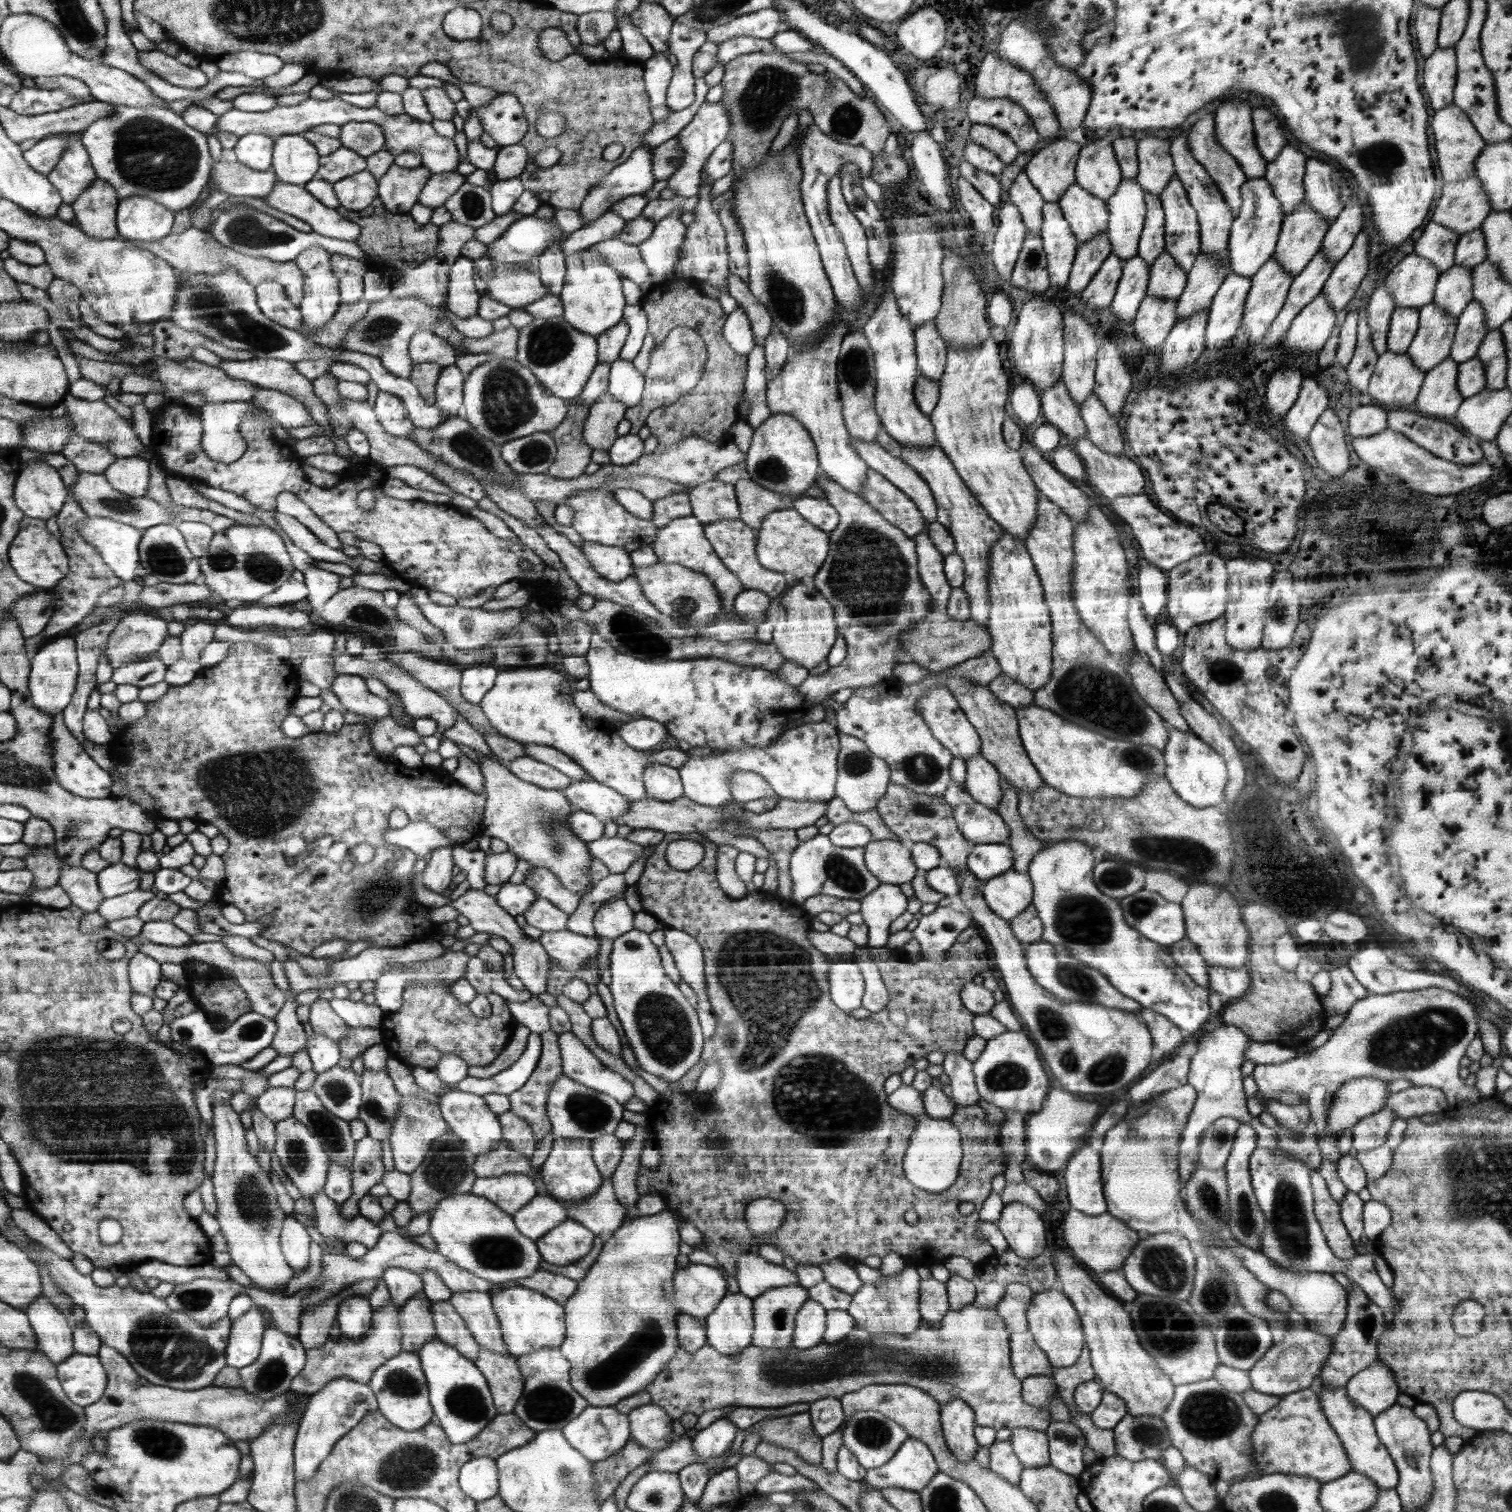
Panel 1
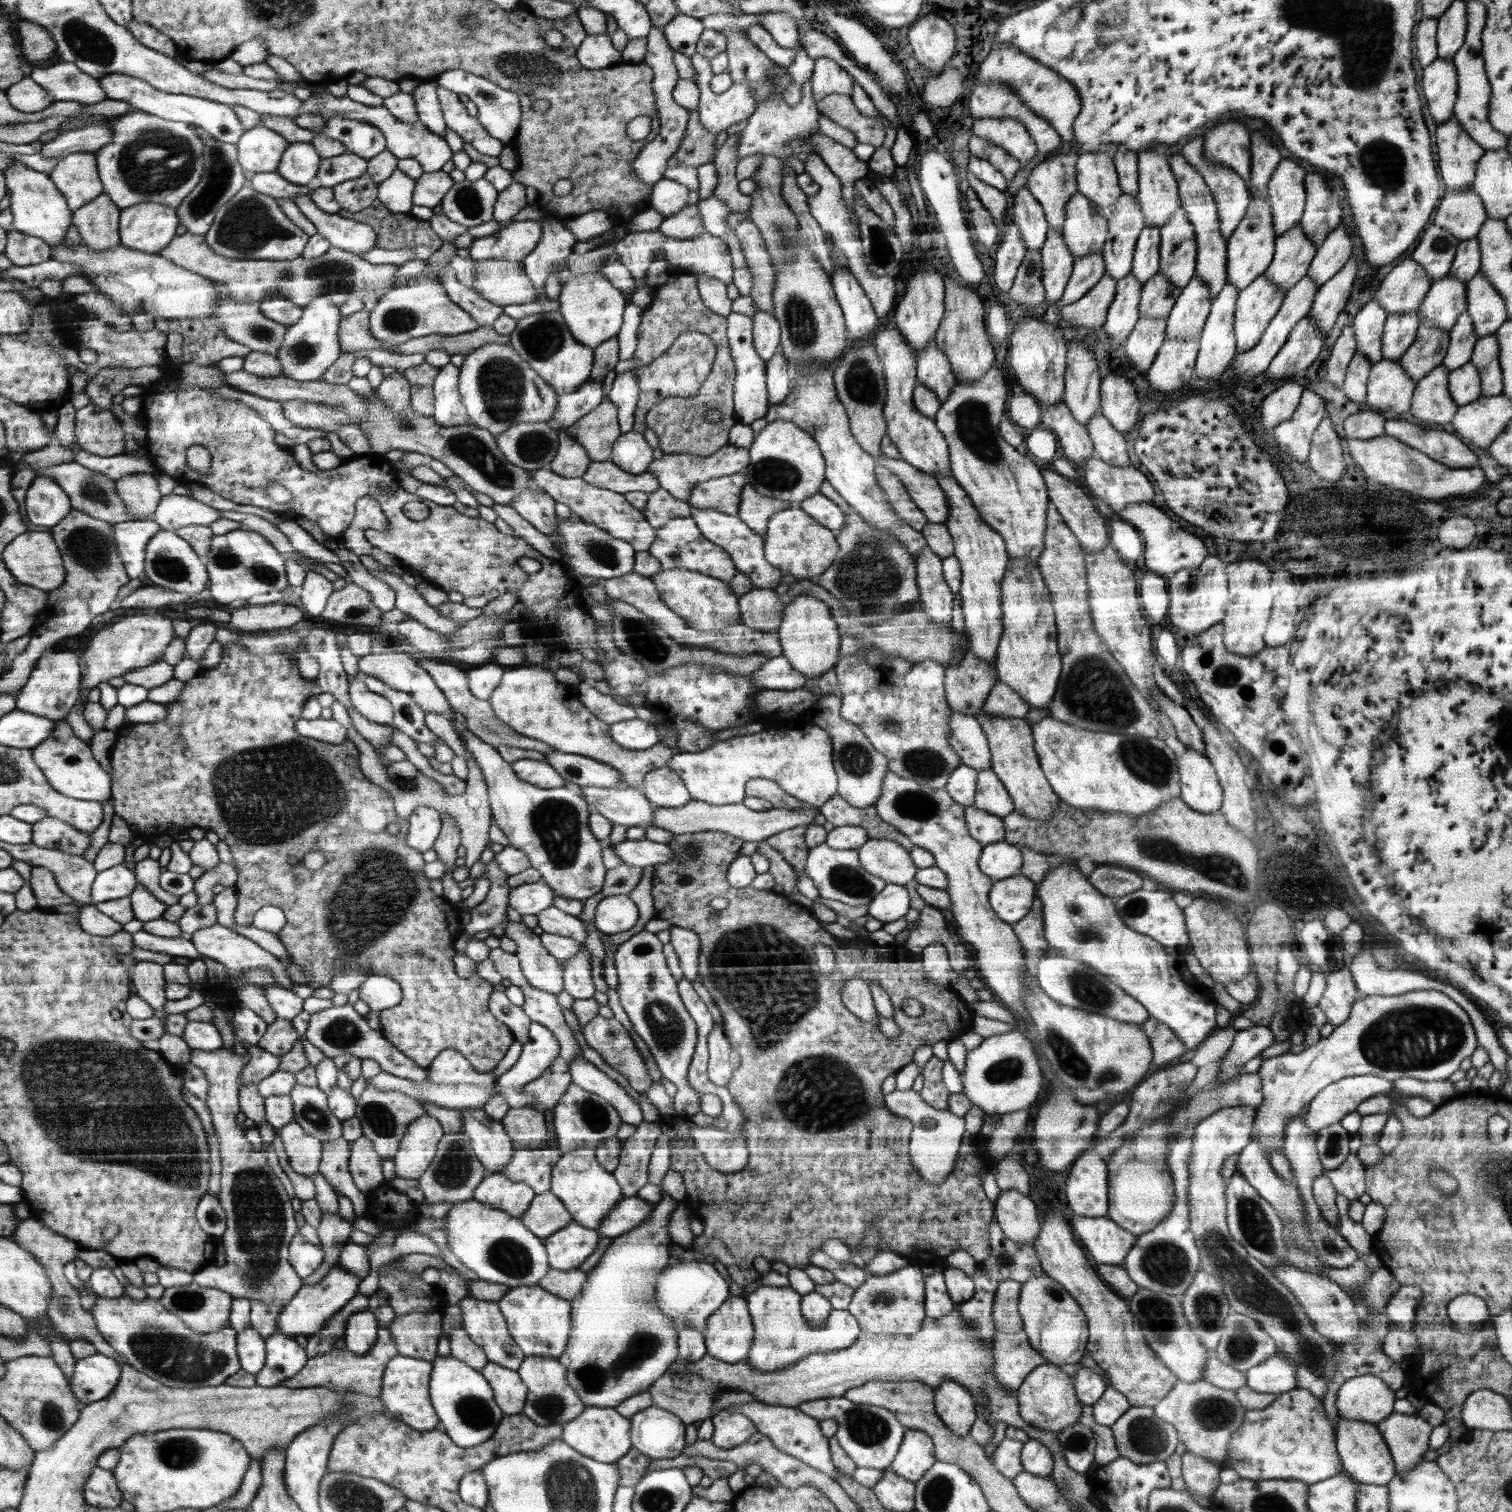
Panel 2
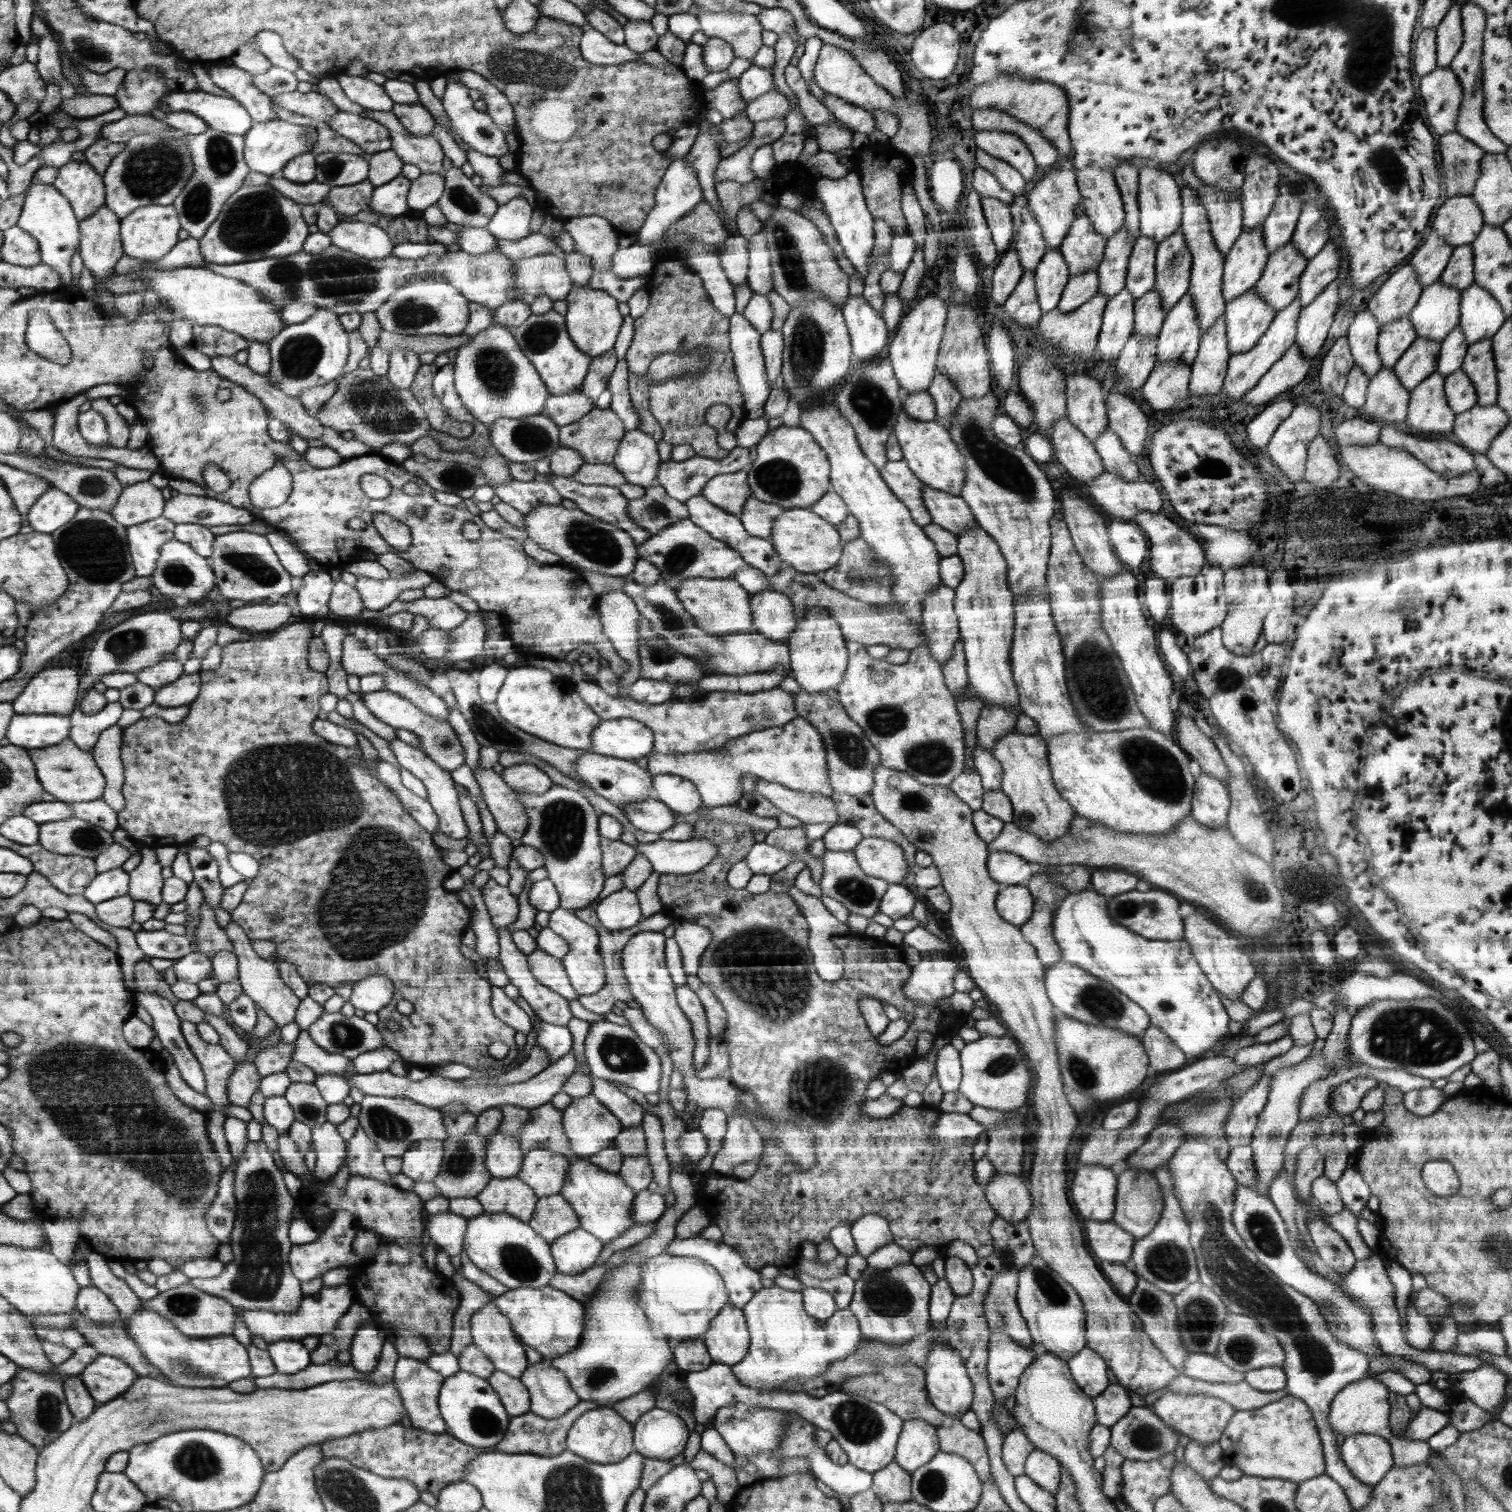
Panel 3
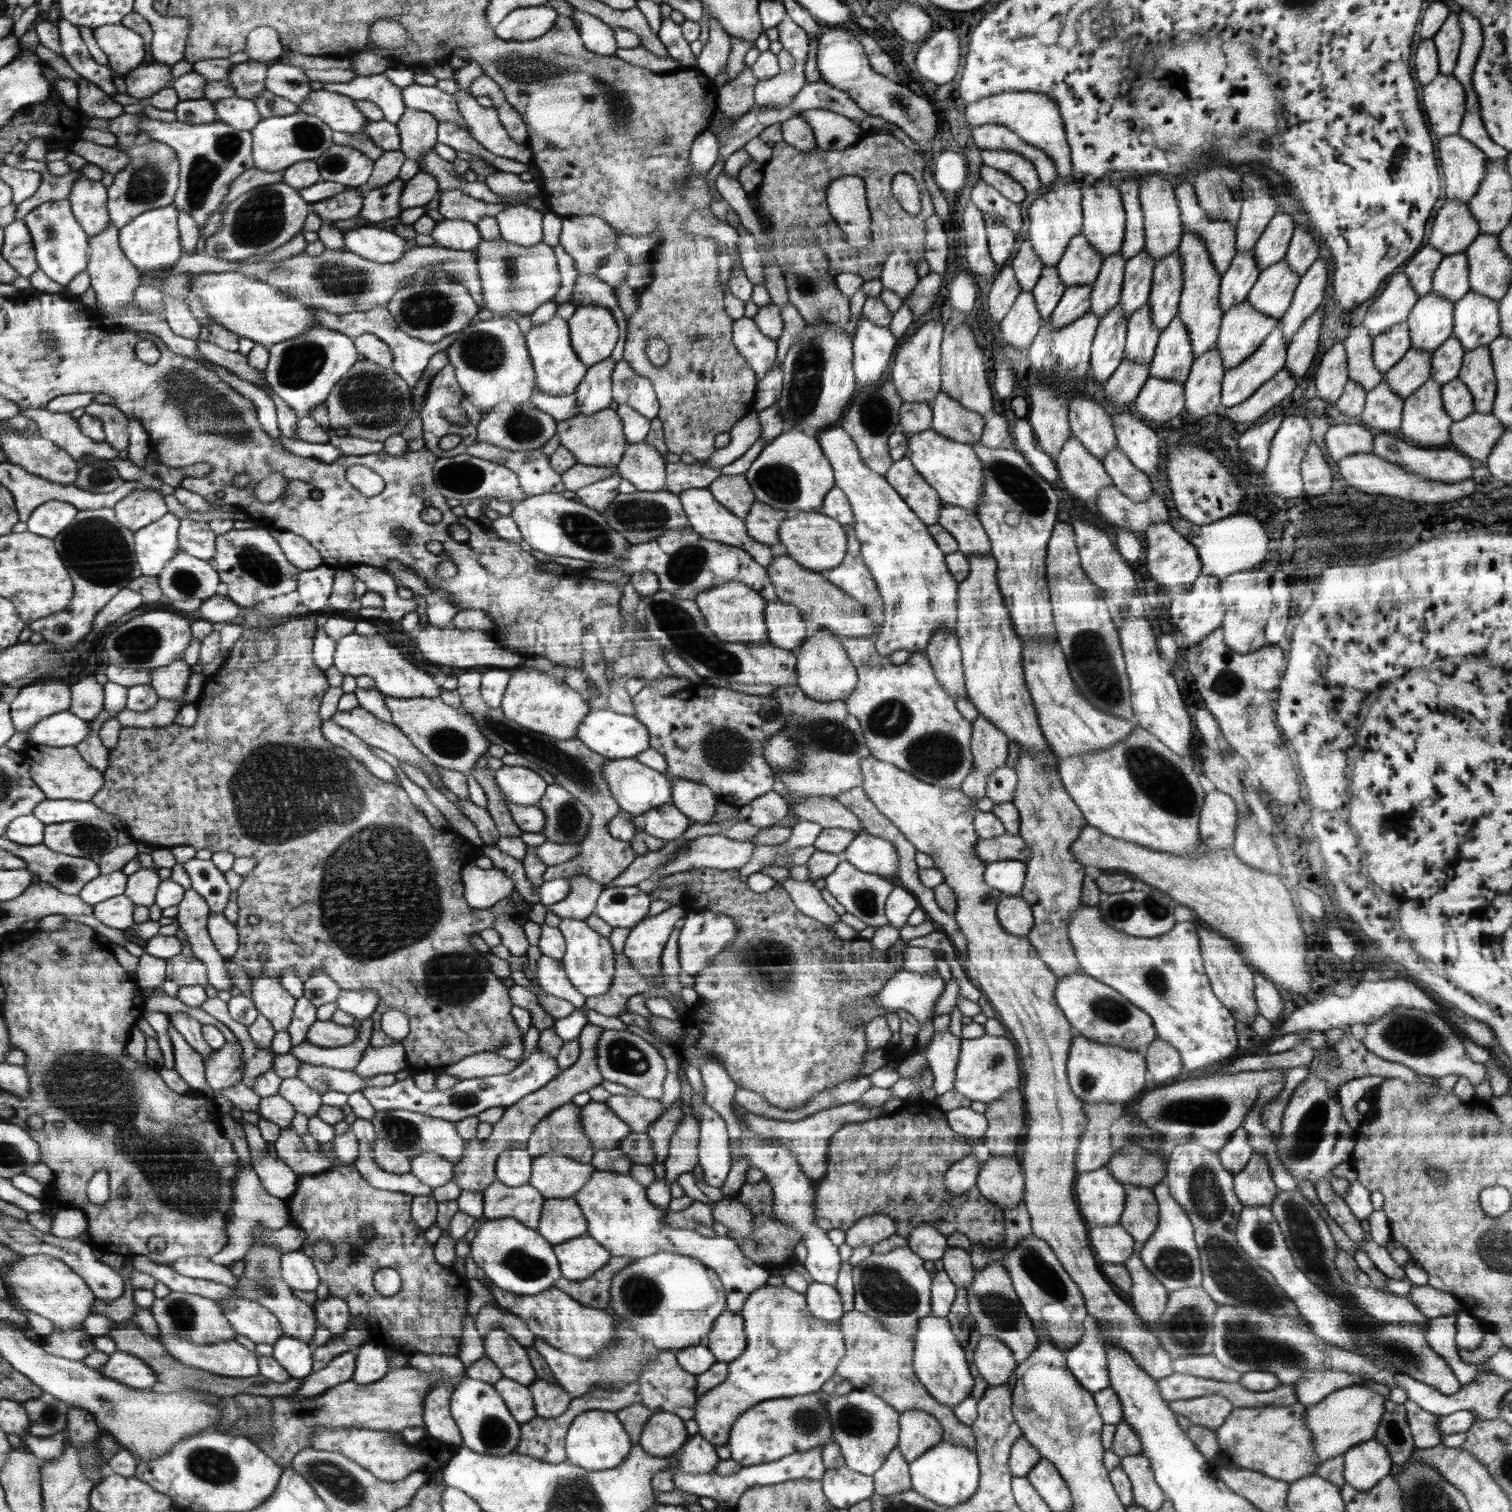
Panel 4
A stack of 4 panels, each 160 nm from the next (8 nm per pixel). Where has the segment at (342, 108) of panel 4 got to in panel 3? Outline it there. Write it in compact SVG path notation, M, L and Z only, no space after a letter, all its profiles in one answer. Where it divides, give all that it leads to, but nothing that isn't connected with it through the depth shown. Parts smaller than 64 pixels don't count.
M296 90L283 92L270 98L271 104L275 104L284 110L290 110L296 114L309 116L313 122L331 119L338 110L338 107L330 101L326 95L316 91L306 94Z

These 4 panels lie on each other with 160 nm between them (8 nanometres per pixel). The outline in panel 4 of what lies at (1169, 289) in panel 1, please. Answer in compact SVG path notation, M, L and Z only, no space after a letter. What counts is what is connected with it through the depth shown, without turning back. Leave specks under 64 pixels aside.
M1146 302L1128 318L1124 358L1138 364L1150 364L1159 336L1160 331L1152 322Z

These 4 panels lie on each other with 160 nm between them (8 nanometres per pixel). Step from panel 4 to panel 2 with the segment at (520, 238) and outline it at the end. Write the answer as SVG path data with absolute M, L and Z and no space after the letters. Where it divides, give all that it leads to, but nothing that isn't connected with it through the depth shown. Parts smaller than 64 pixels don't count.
M518 181L510 182L510 185L498 193L493 206L493 219L502 224L502 229L511 225L512 217L527 206L525 186Z

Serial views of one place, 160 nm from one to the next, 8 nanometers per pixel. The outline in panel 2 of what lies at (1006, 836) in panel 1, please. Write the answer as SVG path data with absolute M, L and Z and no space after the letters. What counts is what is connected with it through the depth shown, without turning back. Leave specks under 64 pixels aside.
M972 805L966 807L966 821L968 833L983 846L1004 841L1006 828L1002 817Z

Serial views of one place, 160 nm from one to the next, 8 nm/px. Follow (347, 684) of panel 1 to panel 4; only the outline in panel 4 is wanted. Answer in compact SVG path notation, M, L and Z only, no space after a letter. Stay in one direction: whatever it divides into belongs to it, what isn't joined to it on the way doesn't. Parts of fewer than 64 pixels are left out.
M385 695L385 703L393 716L393 723L437 766L468 773L491 745L463 706L448 706L440 697L401 699Z

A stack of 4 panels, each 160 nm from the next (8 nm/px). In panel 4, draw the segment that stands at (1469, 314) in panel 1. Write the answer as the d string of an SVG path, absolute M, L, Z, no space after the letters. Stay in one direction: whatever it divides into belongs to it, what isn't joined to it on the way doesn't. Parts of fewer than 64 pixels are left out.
M1450 335L1432 354L1430 380L1443 385L1457 379L1465 352L1460 341Z

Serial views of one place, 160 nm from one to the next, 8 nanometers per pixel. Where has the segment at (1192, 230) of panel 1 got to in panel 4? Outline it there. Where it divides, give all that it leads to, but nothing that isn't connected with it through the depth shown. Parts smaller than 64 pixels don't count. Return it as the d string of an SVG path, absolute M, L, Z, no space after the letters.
M1178 249L1155 262L1147 303L1152 322L1159 331L1164 330L1178 314L1183 282L1182 259Z

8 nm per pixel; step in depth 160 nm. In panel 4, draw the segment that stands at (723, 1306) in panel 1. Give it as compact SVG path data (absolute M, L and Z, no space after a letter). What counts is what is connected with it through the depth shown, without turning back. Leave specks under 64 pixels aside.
M724 1312L712 1328L712 1336L707 1347L718 1362L732 1363L746 1349L744 1320L741 1313Z

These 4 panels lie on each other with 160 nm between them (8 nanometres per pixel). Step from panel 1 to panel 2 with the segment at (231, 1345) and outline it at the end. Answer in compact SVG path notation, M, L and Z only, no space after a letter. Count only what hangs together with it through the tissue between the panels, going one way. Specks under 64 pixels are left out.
M250 1326L244 1328L239 1336L239 1358L242 1368L249 1374L256 1375L267 1360L266 1341Z

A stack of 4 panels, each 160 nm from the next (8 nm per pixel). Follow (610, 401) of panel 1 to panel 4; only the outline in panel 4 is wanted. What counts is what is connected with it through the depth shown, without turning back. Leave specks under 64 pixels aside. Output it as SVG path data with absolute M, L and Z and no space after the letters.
M610 408L599 410L591 416L576 416L558 422L559 446L571 449L578 462L588 466L611 467L616 466L623 458L627 448L627 441L623 434L621 419L615 410Z

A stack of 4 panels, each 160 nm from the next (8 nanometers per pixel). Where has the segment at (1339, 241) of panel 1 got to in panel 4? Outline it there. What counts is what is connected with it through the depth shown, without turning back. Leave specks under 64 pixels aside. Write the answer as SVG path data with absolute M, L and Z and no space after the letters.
M1318 257L1300 277L1292 302L1279 319L1286 344L1303 325L1302 322L1313 315L1320 306L1328 280L1326 267L1326 261Z

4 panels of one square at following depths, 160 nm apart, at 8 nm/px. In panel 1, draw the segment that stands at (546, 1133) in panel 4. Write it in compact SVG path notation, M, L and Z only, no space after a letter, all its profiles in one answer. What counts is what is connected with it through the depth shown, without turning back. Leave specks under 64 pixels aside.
M511 1111L498 1116L500 1125L503 1126L503 1141L531 1158L536 1150L536 1142L530 1125Z

